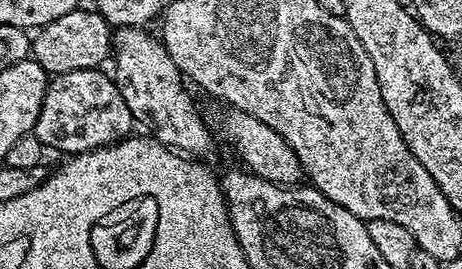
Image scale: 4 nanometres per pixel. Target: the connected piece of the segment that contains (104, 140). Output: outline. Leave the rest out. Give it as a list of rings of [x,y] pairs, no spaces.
[[[84,69],[59,73],[50,80],[43,95],[43,107],[39,111],[39,119],[35,123],[32,136],[37,137],[46,150],[53,152],[54,149],[57,153],[65,153],[61,155],[76,155],[123,141],[134,132],[134,129],[133,116],[127,107],[127,102],[123,100],[123,95],[119,95],[117,82],[108,72],[101,69]]]

